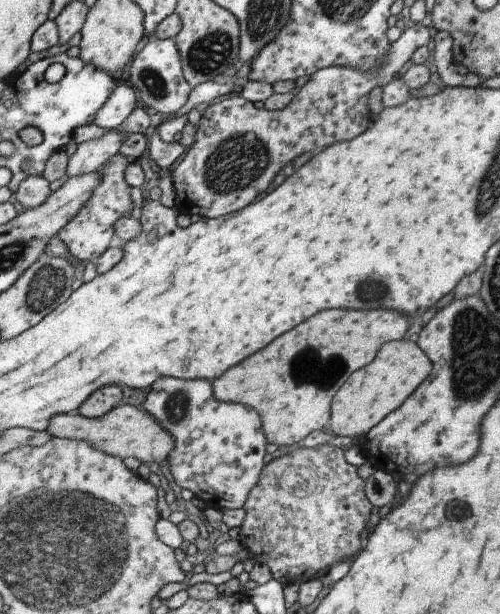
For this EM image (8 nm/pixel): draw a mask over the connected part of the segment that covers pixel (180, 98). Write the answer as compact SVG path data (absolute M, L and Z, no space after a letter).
M171 38L151 39L141 51L135 53L129 67L129 77L141 106L152 114L161 113L167 116L179 111L185 107L193 91L192 85L183 75L180 53Z

